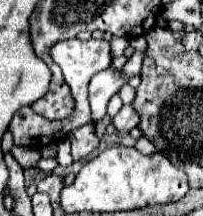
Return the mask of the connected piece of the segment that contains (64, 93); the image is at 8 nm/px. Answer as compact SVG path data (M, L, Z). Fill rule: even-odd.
M60 69L50 71L52 71L50 91L42 99L38 99L32 105L32 109L50 121L62 121L70 117L70 113L74 111L74 97L70 97L70 87L66 85L62 71Z

